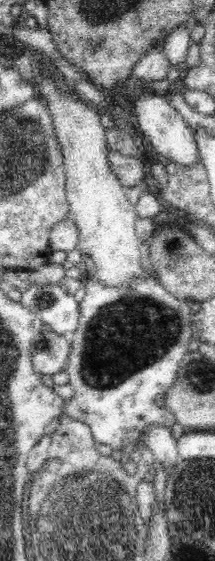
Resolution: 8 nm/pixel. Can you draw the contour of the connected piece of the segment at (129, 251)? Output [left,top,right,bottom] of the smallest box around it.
[37,77,149,286]

